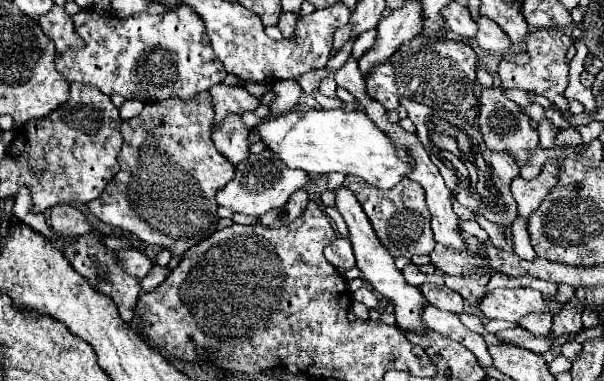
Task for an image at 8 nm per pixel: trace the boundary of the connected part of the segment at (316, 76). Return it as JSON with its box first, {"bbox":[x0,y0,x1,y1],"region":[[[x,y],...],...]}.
{"bbox":[295,68,334,95],"region":[[[320,68],[320,70],[316,70],[316,72],[306,72],[295,80],[302,86],[302,90],[304,90],[306,94],[313,95],[314,92],[318,91],[320,80],[322,80],[324,76],[332,76],[332,74],[334,74],[334,70]]]}

